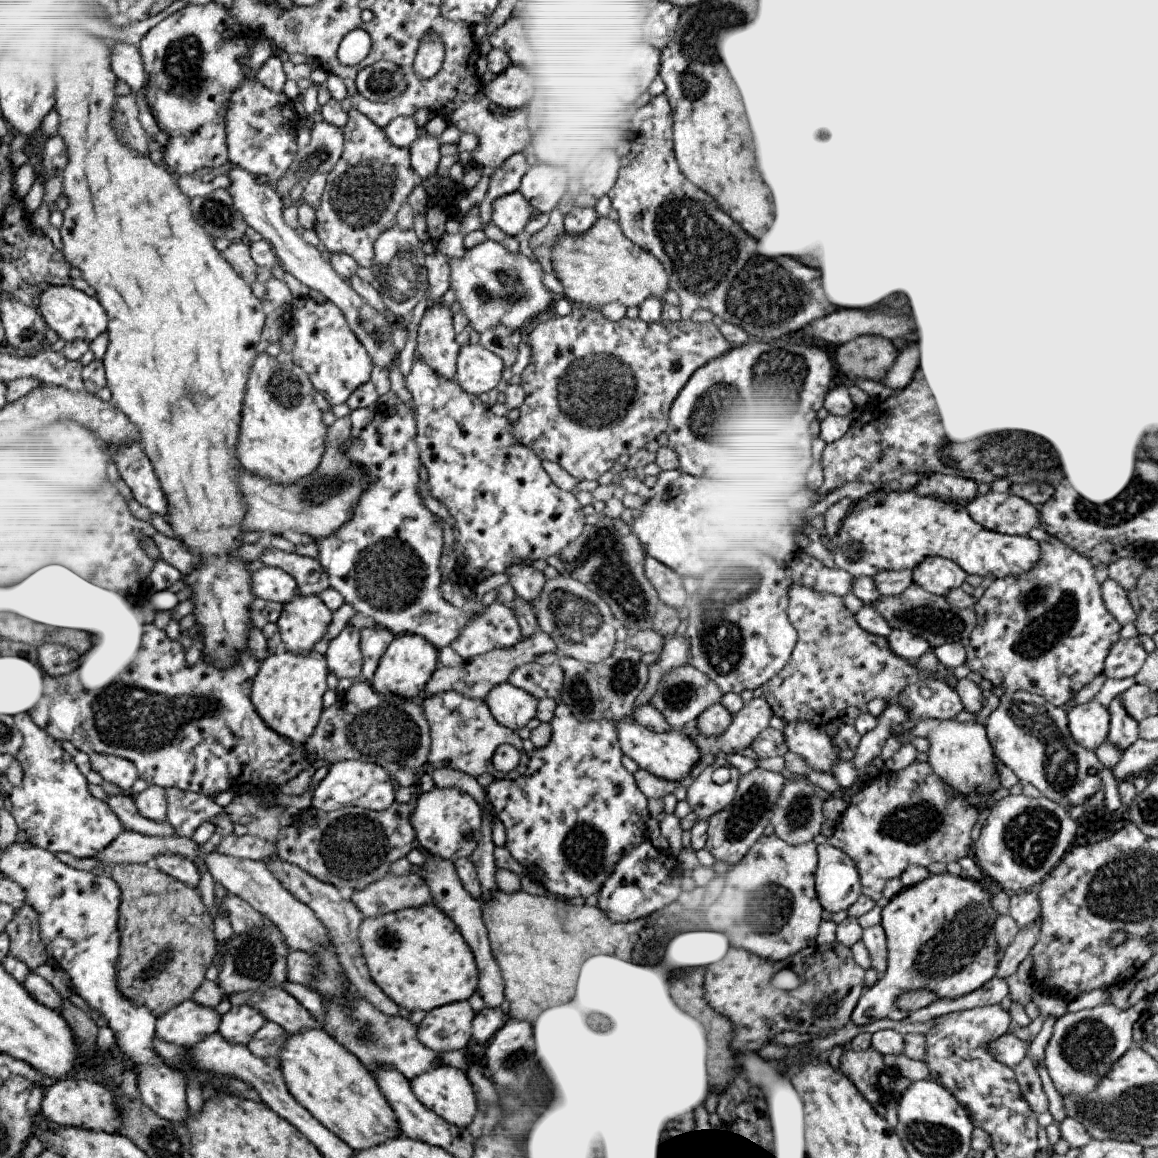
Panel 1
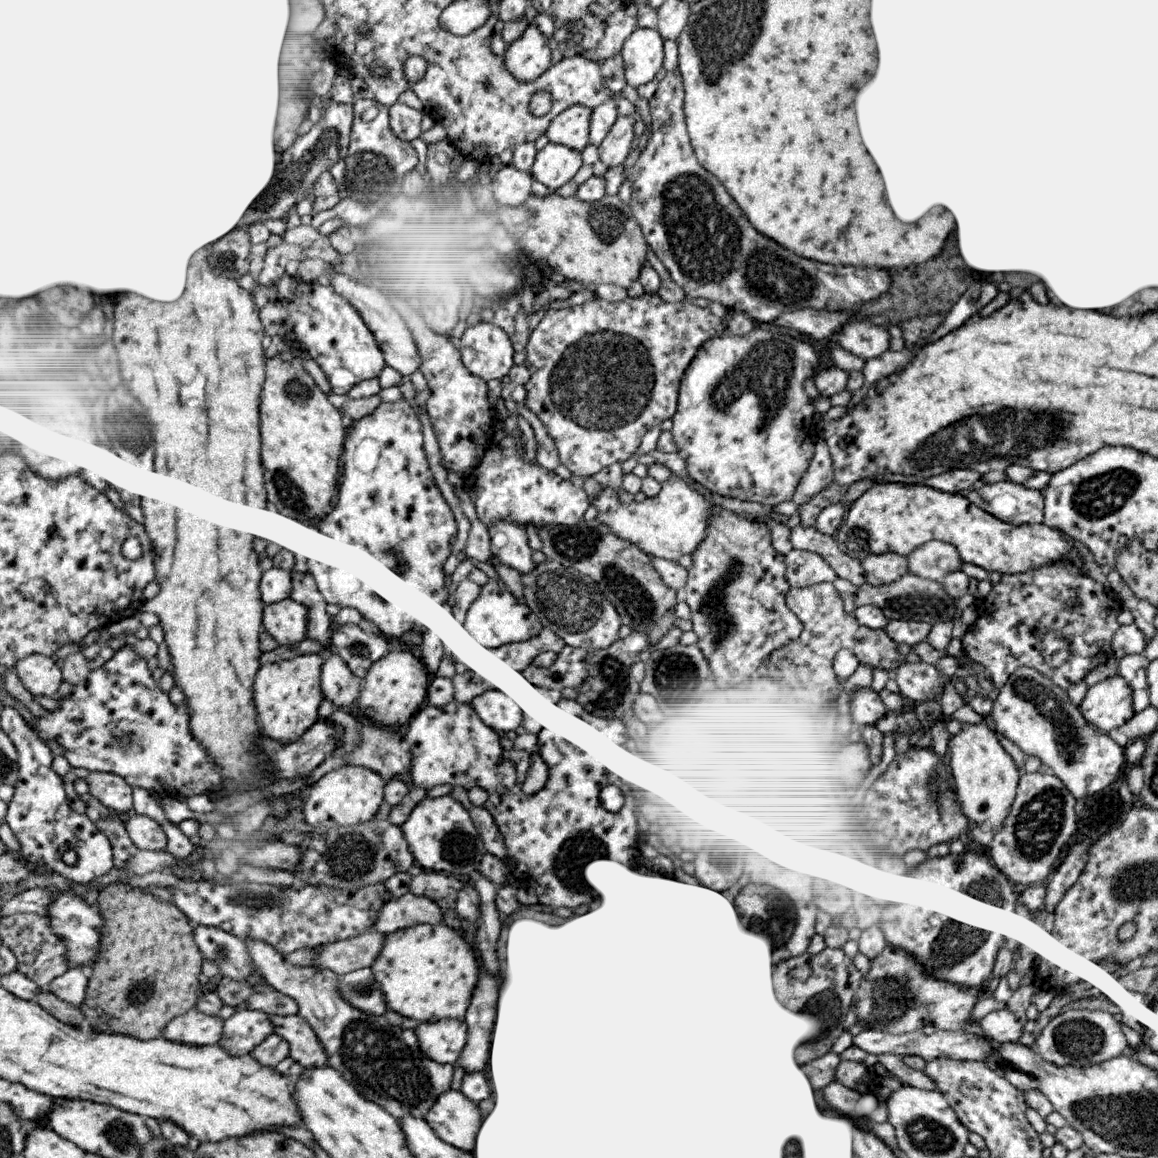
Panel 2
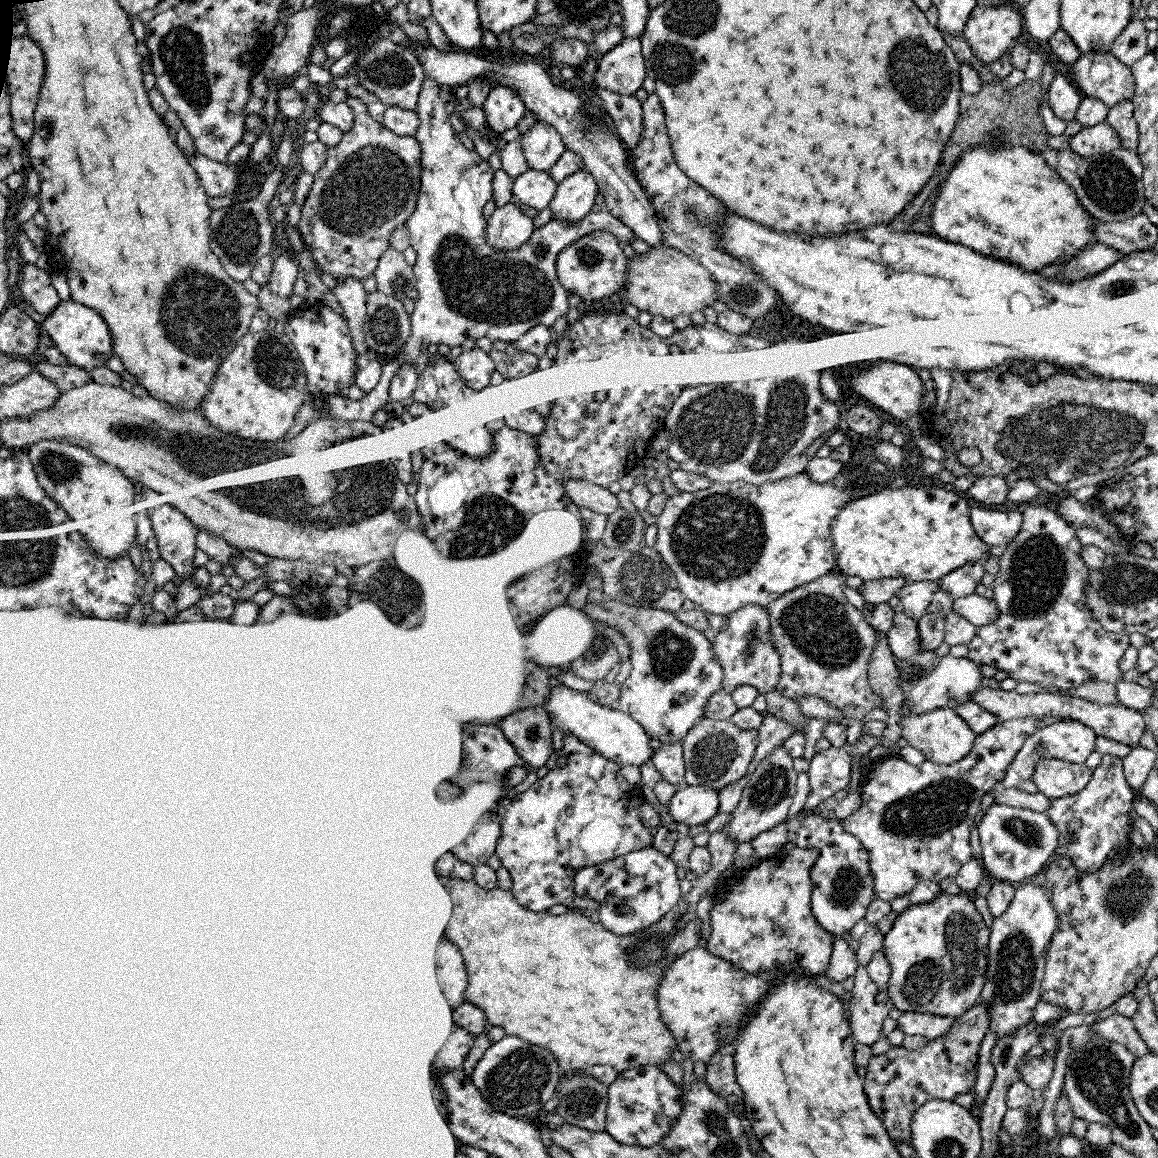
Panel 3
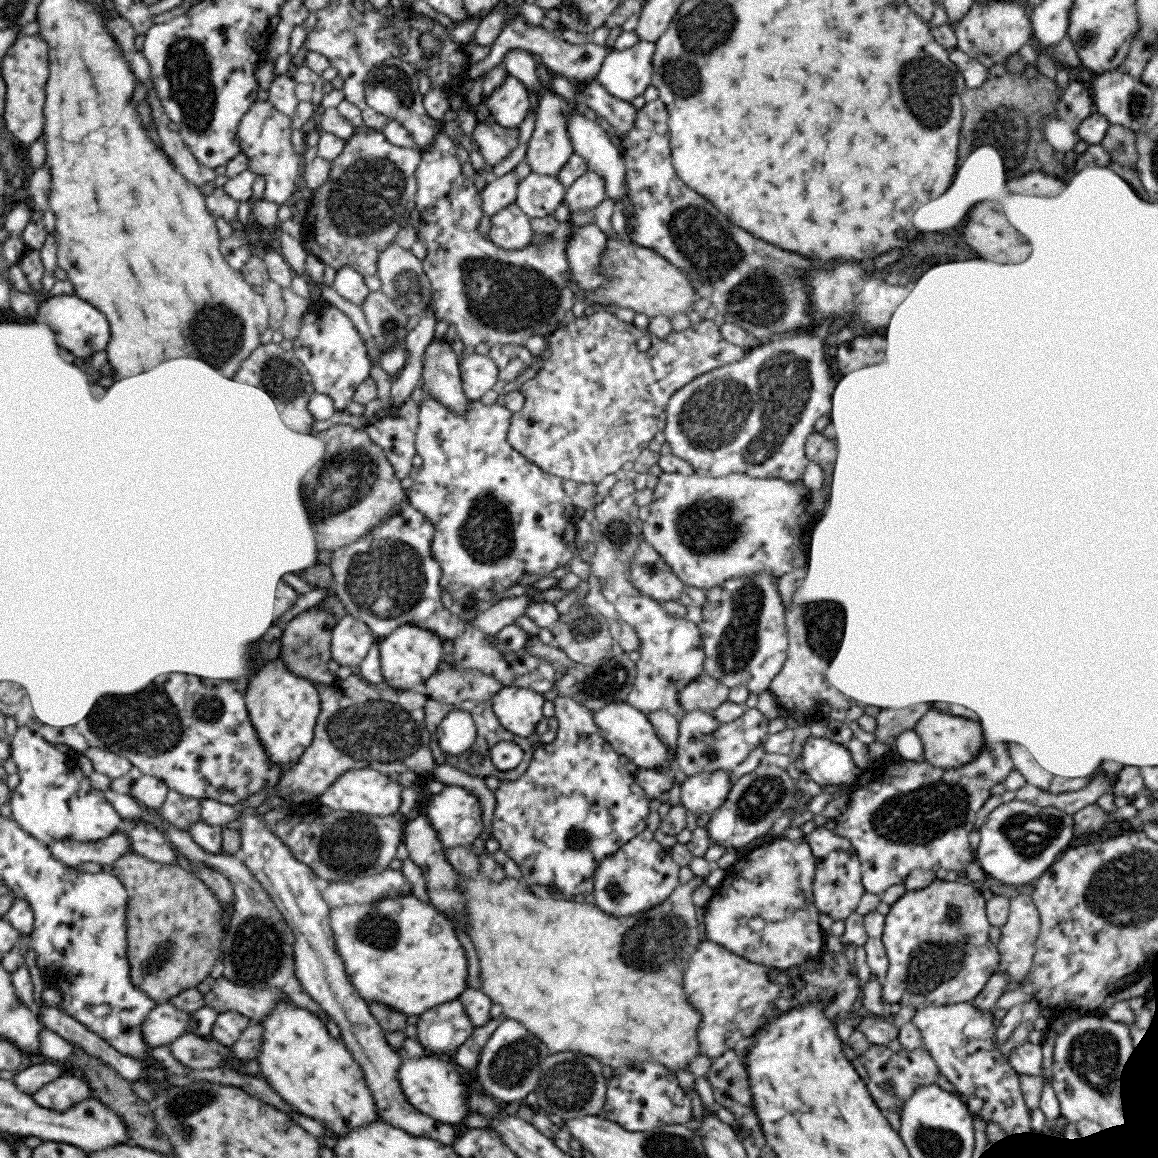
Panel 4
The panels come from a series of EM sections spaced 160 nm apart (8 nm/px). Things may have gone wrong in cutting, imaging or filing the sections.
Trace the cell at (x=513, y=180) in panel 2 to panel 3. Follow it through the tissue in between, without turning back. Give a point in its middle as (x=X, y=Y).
(x=508, y=228)

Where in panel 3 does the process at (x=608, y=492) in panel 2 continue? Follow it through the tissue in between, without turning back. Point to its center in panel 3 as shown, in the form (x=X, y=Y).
(x=732, y=545)

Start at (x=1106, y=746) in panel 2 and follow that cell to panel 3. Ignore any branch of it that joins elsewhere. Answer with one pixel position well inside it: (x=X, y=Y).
(x=1057, y=780)

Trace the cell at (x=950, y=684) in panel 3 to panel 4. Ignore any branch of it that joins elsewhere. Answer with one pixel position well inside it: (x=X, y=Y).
(x=891, y=722)

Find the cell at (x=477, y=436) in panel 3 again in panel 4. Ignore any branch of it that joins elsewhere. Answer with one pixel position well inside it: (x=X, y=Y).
(x=440, y=364)

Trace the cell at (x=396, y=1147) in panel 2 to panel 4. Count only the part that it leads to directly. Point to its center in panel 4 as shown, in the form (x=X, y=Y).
(x=305, y=1064)

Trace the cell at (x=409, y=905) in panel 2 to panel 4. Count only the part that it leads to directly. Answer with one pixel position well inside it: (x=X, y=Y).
(x=392, y=884)

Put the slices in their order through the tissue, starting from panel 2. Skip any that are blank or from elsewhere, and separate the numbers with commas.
2, 1, 4, 3

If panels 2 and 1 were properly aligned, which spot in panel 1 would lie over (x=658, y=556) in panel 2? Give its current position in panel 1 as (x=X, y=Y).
(x=653, y=565)

